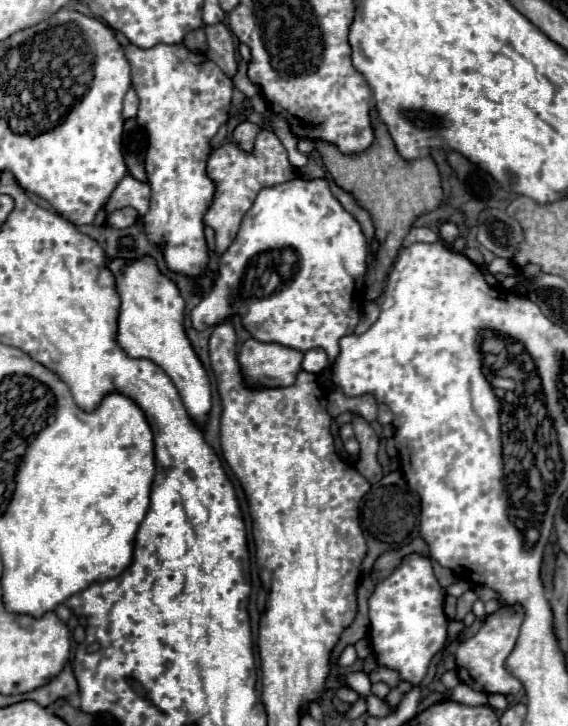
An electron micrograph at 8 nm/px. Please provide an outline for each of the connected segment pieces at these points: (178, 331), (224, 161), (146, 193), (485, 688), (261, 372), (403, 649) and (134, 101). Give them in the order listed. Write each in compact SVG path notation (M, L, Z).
M142 256L132 262L126 258L110 258L108 270L116 280L116 292L120 296L118 320L116 320L116 342L132 358L148 358L158 364L174 382L188 414L196 422L204 422L210 410L210 382L208 374L192 350L190 340L184 332L184 298L176 282L162 274L152 256Z
M262 130L258 134L256 148L252 154L242 152L236 144L222 144L220 148L216 148L206 162L206 174L216 184L212 204L204 214L204 224L216 232L216 250L214 250L216 256L222 256L228 250L228 246L236 238L244 214L250 210L262 188L272 188L298 176L296 168L292 168L288 162L288 154L282 142L278 140L276 134L268 130Z
M122 178L106 204L106 212L110 214L110 212L116 212L120 208L130 206L140 216L144 216L148 212L150 192L152 192L152 188L146 182L138 182L136 178Z
M520 604L502 606L498 612L486 614L480 630L472 638L468 638L464 644L460 644L454 654L458 678L470 688L484 694L494 694L494 692L504 696L518 694L522 690L522 682L510 674L510 670L506 668L506 658L516 646L522 620L524 620L524 608Z
M248 338L238 352L240 374L250 390L292 386L302 358L304 354L298 350L274 342L264 344L254 338Z
M412 554L402 566L380 582L368 600L370 606L370 642L378 664L400 672L402 680L420 682L428 664L446 640L448 618L444 616L444 588L432 574L428 558Z
M130 86L124 96L124 118L134 118L136 112L138 112L138 94L134 86Z

